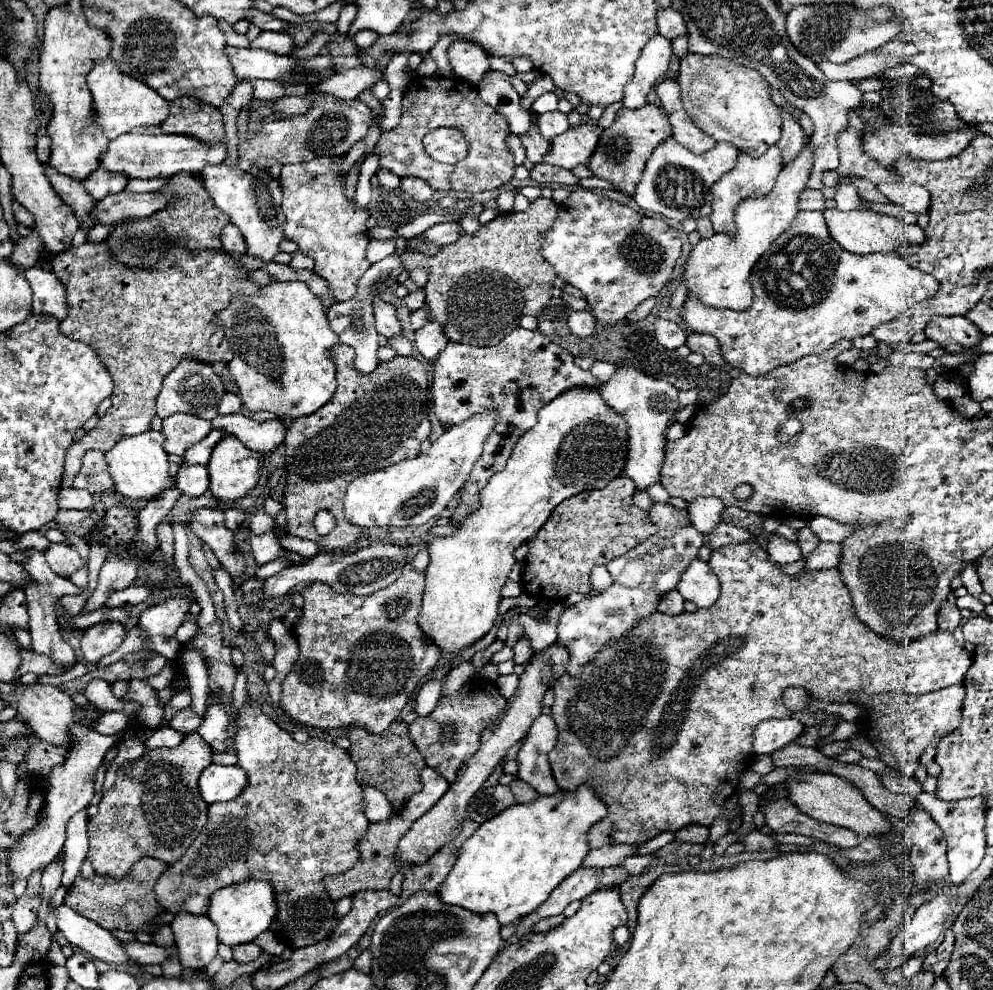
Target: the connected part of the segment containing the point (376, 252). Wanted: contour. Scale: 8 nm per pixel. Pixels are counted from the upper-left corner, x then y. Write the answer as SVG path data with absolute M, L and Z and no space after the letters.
M390 239L388 241L370 241L368 251L366 251L366 259L368 259L368 263L376 263L376 261L392 255L394 251L396 251L396 245Z

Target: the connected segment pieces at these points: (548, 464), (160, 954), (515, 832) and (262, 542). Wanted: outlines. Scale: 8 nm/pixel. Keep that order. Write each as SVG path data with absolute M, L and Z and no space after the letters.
M570 389L540 409L538 423L520 437L506 467L480 491L480 509L470 513L452 537L438 537L428 545L430 563L426 567L426 589L418 625L440 653L450 657L456 651L474 645L492 629L502 599L500 589L508 581L508 573L516 563L514 551L546 523L558 503L582 491L604 489L608 481L620 477L626 463L626 451L628 427L624 419L602 401L596 389Z
M140 941L124 943L124 949L140 965L162 965L172 955L170 949L164 949L154 943L140 943Z
M580 785L578 791L560 791L556 795L538 795L534 803L512 805L502 811L498 817L486 821L476 829L476 833L464 841L464 847L458 853L458 859L448 873L446 881L440 885L438 897L446 905L458 905L472 913L486 915L494 913L500 927L514 923L516 919L538 909L550 893L580 867L584 855L588 853L588 829L606 815L606 805L594 795L588 785Z
M274 531L270 533L264 533L260 537L252 535L250 537L250 547L252 547L252 555L256 559L258 565L266 565L270 561L276 561L276 559L287 559L292 564L300 565L304 563L304 558L299 554L286 551L280 541L278 541L278 535Z

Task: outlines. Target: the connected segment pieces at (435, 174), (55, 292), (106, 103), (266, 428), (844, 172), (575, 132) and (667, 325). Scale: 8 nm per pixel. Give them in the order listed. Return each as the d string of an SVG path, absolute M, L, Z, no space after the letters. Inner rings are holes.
M416 77L408 91L404 93L402 99L402 117L398 127L394 127L392 131L384 131L378 139L378 147L376 153L380 157L380 169L390 171L398 177L418 177L424 179L434 191L468 191L468 193L480 193L480 191L492 191L498 189L502 185L506 185L512 177L514 177L514 155L510 153L510 149L506 147L506 139L510 135L508 129L508 121L504 119L504 115L500 115L498 111L492 111L492 107L488 107L484 101L480 101L478 91L472 83L464 83L462 79L456 77ZM436 127L454 127L458 131L464 133L464 137L470 143L470 151L468 157L456 165L444 165L440 161L432 161L424 147L422 147L422 139L428 131L436 129Z
M32 267L24 271L32 287L32 313L46 313L62 321L68 315L64 285L56 279L52 271L42 267Z
M104 57L90 73L88 87L94 97L94 113L98 123L102 125L106 137L118 137L128 133L134 127L154 127L168 117L168 101L160 97L152 87L140 83L138 79L124 75L120 67L112 61L112 57Z
M246 413L236 415L216 415L212 419L214 429L222 429L234 437L238 437L250 449L270 455L286 435L286 425L280 419L270 421L254 421Z
M850 111L848 113L848 127L838 135L838 151L840 151L840 165L834 171L824 171L822 181L824 185L834 185L840 177L862 177L872 181L874 185L900 181L902 175L896 169L888 169L868 155L862 149L862 135L864 123L862 119Z
M584 123L580 127L568 129L552 141L552 151L544 157L544 163L558 165L564 169L574 169L576 165L588 165L596 143L602 135L598 123Z
M664 319L654 321L654 337L666 349L678 349L686 343L686 333L678 327L678 323Z

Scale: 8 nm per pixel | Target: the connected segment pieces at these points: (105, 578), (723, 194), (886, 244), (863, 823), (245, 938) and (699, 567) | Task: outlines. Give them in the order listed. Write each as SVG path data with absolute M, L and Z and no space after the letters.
M110 557L106 559L106 563L100 569L100 577L98 577L98 587L94 591L94 595L88 599L84 611L94 611L104 607L106 599L116 593L122 591L126 587L130 587L130 583L136 579L136 559L128 559L128 557Z
M776 145L770 147L760 159L754 159L746 153L740 153L736 167L728 175L722 175L712 185L712 215L710 215L710 221L714 225L714 233L734 235L736 233L734 211L736 211L738 203L742 203L748 197L764 197L768 191L772 191L780 169L782 169L782 155L780 155L780 149Z
M826 209L824 217L826 217L826 225L830 229L832 239L842 249L846 249L854 255L894 253L900 247L904 247L904 243L908 243L904 225L896 217L888 217L888 215L882 215L876 211L866 211L866 209L856 209L856 211L846 211L846 213L842 213L838 209Z
M798 773L798 775L792 775L788 779L788 793L790 793L788 799L792 803L796 803L796 807L802 813L806 813L818 821L848 827L854 833L858 833L860 837L880 835L880 833L886 833L892 829L890 819L884 813L880 813L876 807L872 807L858 787L854 787L846 779L840 779L838 775L830 775L830 773Z
M244 881L240 885L230 885L214 891L206 915L218 927L218 941L234 947L240 943L250 943L262 931L270 929L274 913L276 913L276 899L272 885L268 881Z
M696 559L690 563L686 573L678 583L678 591L686 601L692 601L700 609L708 609L716 603L720 595L720 581L716 579L714 571L708 563Z

